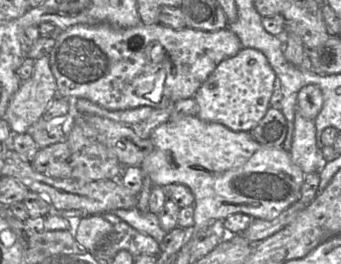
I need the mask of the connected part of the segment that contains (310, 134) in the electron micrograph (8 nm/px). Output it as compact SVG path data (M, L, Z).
M297 110L294 119L294 134L290 151L292 162L304 174L319 172L324 163L321 150L316 144L316 127L313 120L303 117Z

